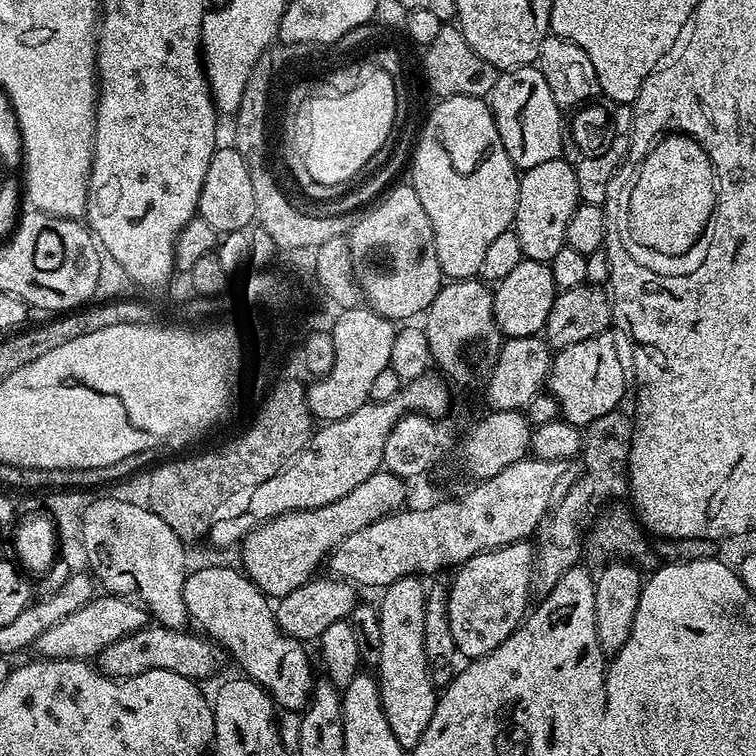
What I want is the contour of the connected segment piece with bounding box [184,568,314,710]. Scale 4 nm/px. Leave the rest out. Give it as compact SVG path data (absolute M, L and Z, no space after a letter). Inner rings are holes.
M200 568L189 571L184 582L184 601L189 617L201 624L229 657L236 659L243 675L261 684L281 709L308 707L314 691L312 664L303 643L280 631L269 597L244 575L232 568Z

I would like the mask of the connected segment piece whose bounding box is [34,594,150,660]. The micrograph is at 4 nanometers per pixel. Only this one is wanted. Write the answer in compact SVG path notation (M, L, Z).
M100 594L88 601L84 608L66 614L60 622L50 626L34 643L41 657L50 660L88 660L97 657L101 649L118 638L129 636L149 623L150 616L137 601L122 596Z

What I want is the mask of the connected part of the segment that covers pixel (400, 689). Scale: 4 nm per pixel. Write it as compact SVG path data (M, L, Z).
M404 576L387 585L381 593L383 596L378 608L380 698L391 732L405 746L417 744L421 740L433 717L438 699L428 672L429 657L424 641L426 588L419 580L416 576Z

